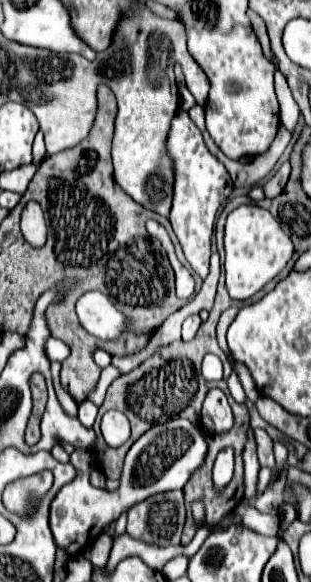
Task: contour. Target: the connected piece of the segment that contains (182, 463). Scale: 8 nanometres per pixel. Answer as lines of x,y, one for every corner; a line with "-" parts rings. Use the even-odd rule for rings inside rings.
173,418
163,424
155,424
129,448
125,456
119,488
115,492
103,492
103,488
93,488
89,484
89,472
95,469
92,452
87,449
76,449
71,454
71,460
73,460
73,466
77,466
77,478
65,484
57,492
51,504
49,522
51,522
55,544
61,546
69,556
79,554
81,550
87,548
87,538
91,544
89,532
93,530
95,524
99,524
99,530
103,532
105,526
109,526
123,512
143,502
145,498
153,494
169,492
169,490
181,490
185,482
189,480
189,476
193,474
193,470
201,466
205,452
207,452
207,442
205,442
205,434
201,432
201,426
185,418
-
71,548
77,552
71,552

